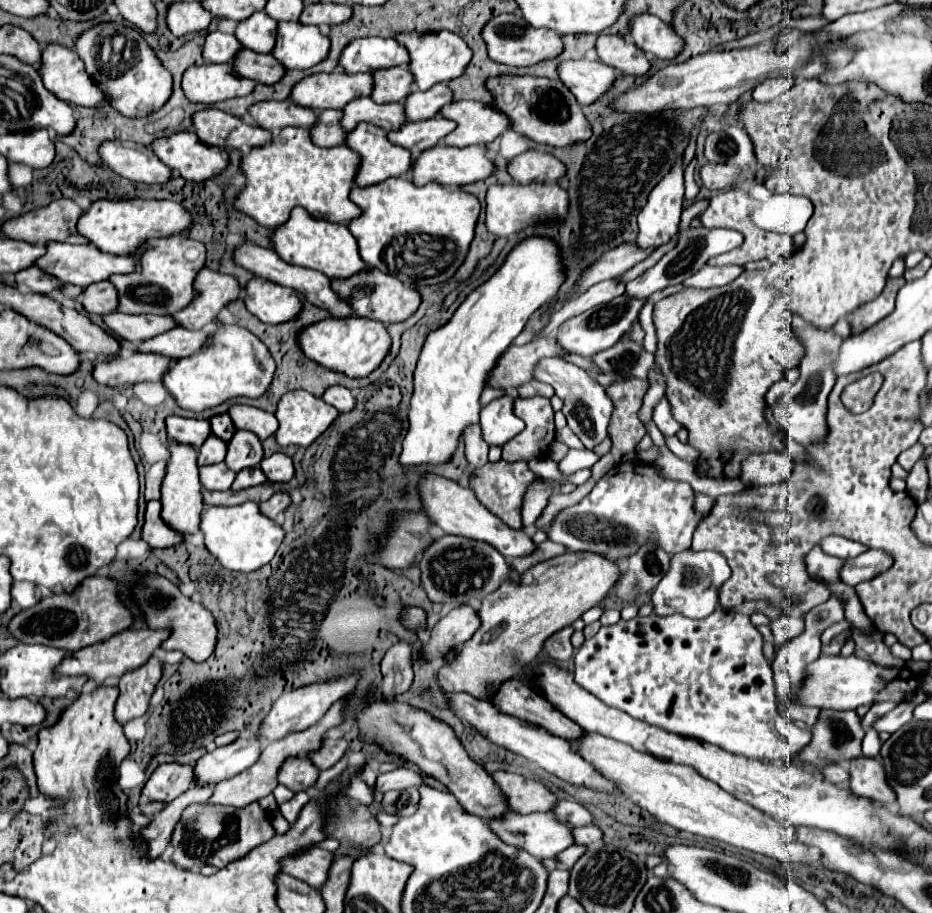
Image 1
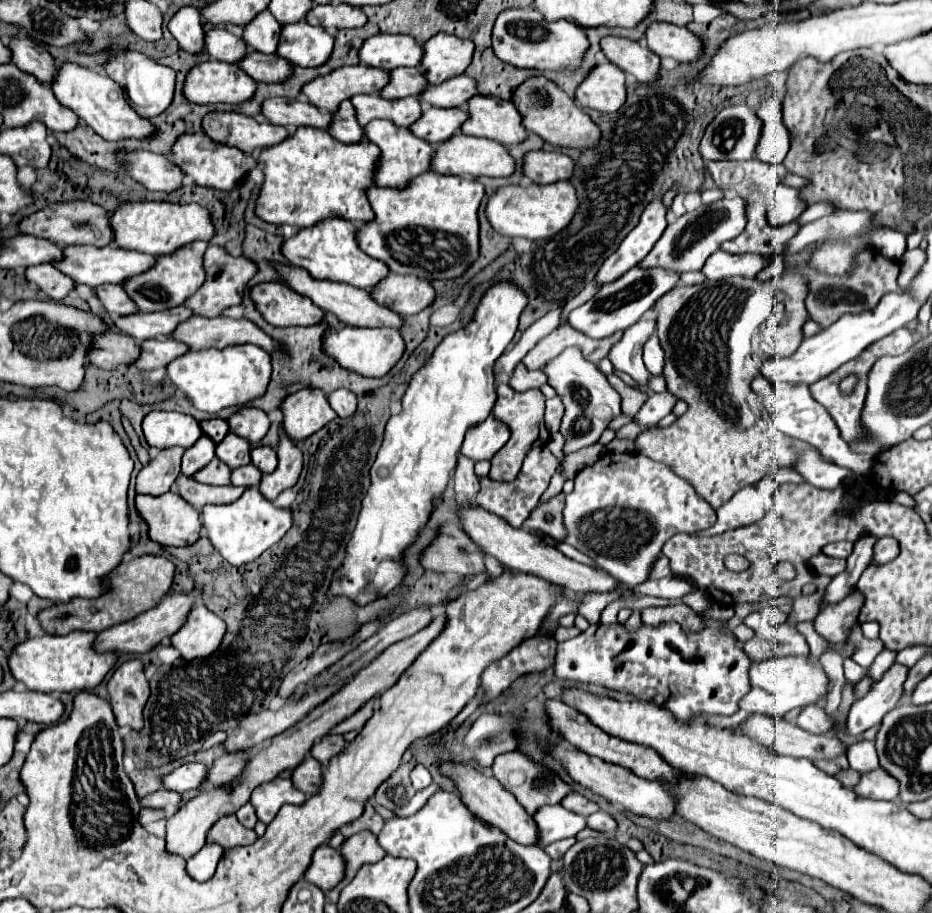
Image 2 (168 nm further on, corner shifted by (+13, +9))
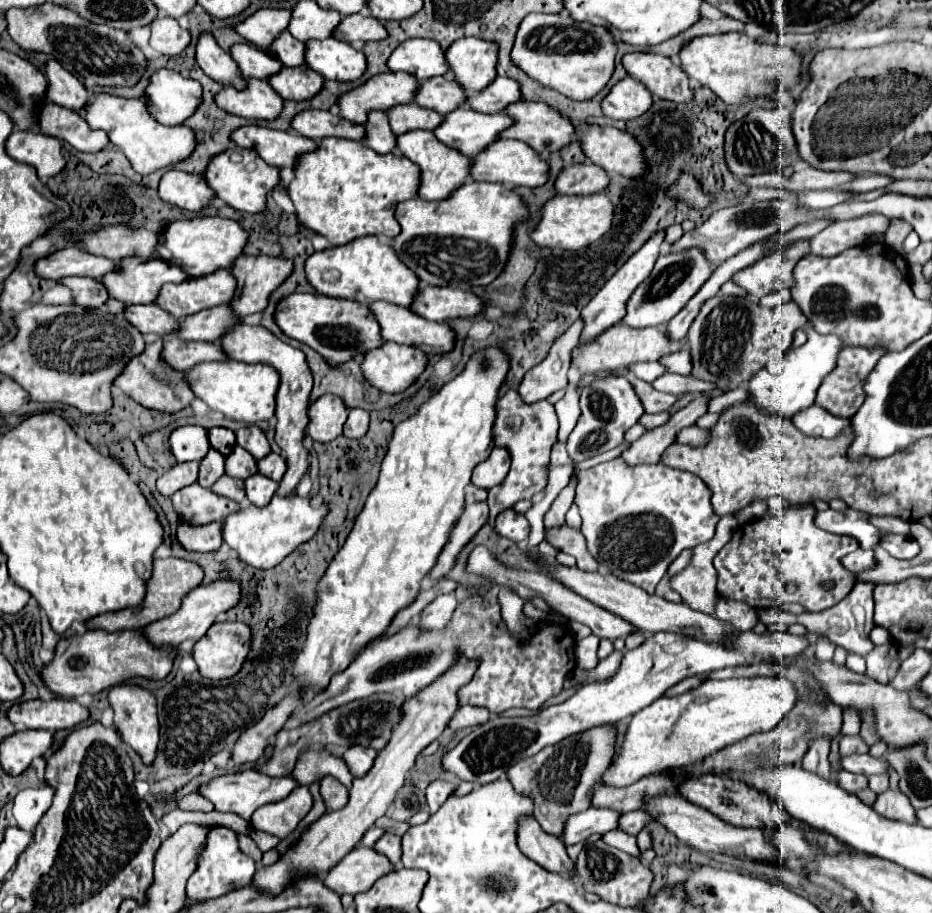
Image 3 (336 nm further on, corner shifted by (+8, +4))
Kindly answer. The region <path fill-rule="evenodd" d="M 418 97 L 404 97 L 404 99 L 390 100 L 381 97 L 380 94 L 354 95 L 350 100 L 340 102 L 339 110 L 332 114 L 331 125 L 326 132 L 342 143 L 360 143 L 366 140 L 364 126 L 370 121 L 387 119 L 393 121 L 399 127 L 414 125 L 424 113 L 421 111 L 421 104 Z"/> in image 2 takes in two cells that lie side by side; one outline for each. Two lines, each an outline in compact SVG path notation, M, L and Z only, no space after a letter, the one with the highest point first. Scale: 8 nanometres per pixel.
M361 94L350 98L356 109L359 125L367 126L370 121L387 119L399 127L414 125L424 113L418 97L390 100L380 94Z
M351 100L340 102L339 110L332 114L332 122L326 132L342 143L360 143L366 140L364 126L359 125Z

